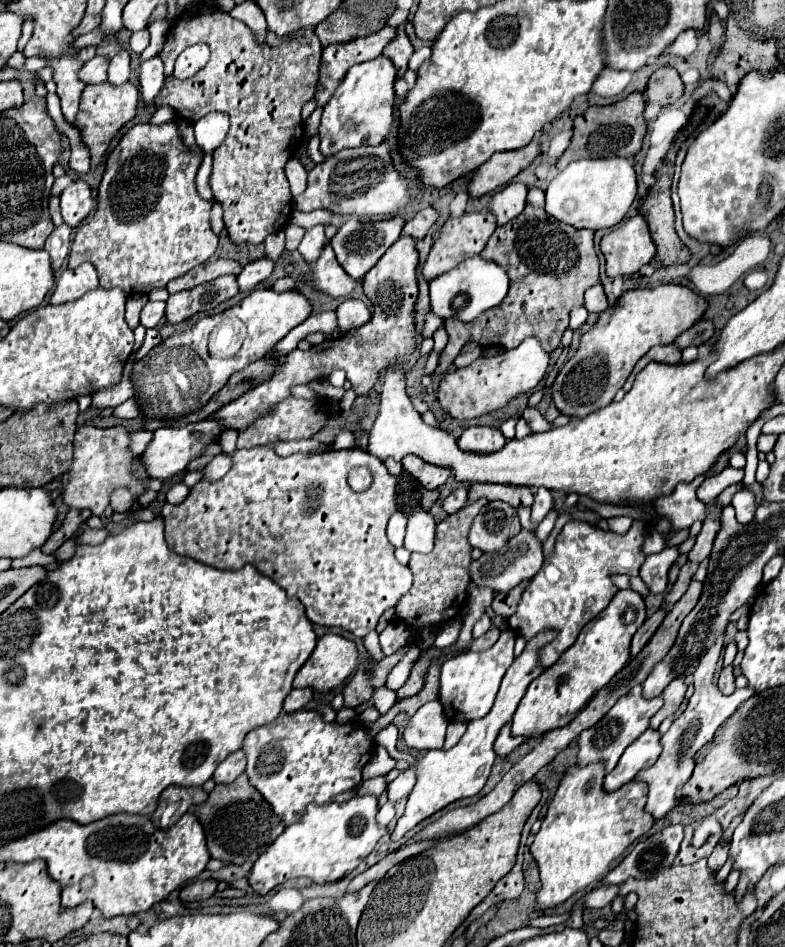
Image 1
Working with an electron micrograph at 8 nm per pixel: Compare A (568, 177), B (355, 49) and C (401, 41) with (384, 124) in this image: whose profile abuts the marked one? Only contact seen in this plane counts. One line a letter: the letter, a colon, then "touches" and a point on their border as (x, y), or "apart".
A: apart
B: touches (347, 72)
C: touches (391, 63)

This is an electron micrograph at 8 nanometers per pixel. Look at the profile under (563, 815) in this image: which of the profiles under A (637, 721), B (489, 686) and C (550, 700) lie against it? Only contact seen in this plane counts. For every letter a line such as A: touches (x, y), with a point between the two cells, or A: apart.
A: touches (593, 763)
B: apart
C: apart

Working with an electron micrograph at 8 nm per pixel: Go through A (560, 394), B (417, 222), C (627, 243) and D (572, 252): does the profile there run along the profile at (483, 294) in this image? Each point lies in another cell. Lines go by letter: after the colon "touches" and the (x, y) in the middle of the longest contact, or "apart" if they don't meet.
A: apart
B: apart
C: apart
D: touches (496, 305)

